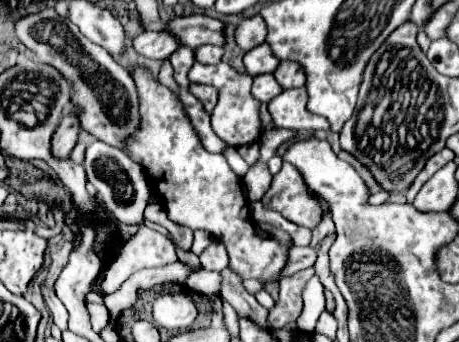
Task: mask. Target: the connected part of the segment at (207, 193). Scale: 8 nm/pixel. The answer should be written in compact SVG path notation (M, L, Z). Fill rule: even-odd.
M135 66L131 76L137 84L137 94L141 96L141 124L137 132L125 140L123 150L143 168L153 186L163 184L163 206L169 218L193 230L207 230L221 240L229 254L229 268L233 268L233 272L237 272L243 280L255 278L261 282L279 282L281 272L289 262L293 242L283 244L257 234L241 190L241 180L229 168L223 154L211 154L205 150L189 116L185 116L185 108L181 108L177 94L155 80L151 70L145 66Z

